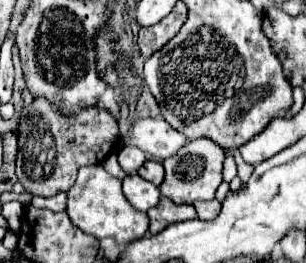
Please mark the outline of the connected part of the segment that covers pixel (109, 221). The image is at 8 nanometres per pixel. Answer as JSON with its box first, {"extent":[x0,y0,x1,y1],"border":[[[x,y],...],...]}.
{"extent":[66,166,148,246],"border":[[[84,166],[78,172],[78,180],[68,190],[68,208],[66,208],[72,224],[84,234],[90,234],[98,240],[114,238],[120,246],[126,246],[138,238],[142,238],[148,230],[146,212],[138,212],[130,206],[130,202],[122,194],[122,182],[110,176],[102,166]]]}

